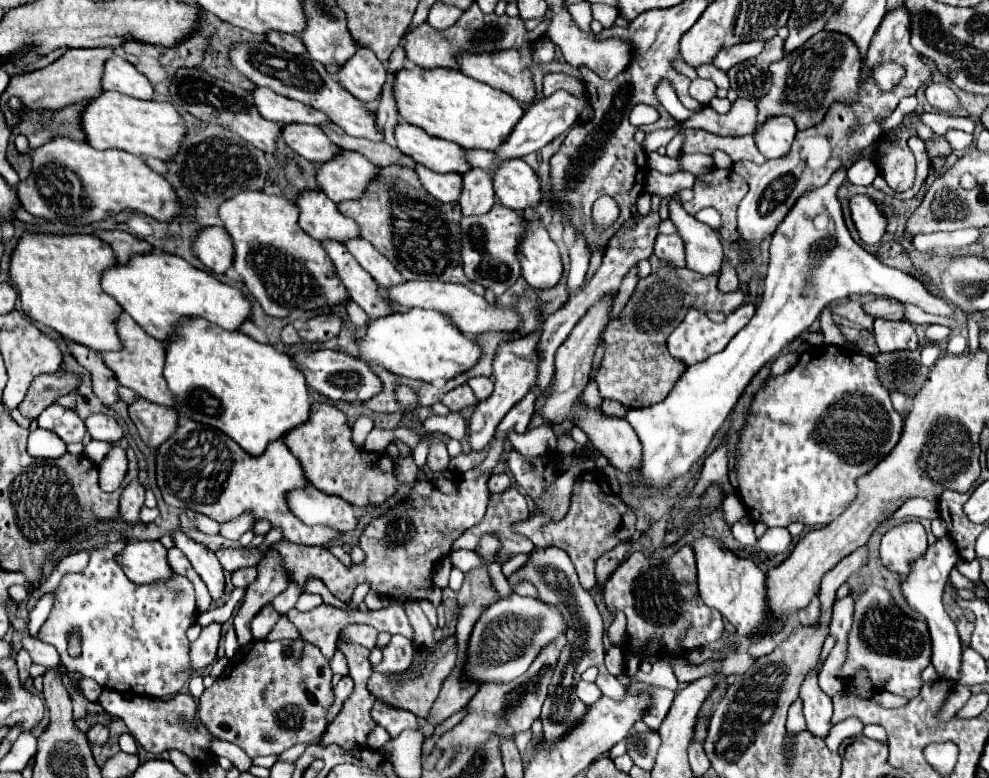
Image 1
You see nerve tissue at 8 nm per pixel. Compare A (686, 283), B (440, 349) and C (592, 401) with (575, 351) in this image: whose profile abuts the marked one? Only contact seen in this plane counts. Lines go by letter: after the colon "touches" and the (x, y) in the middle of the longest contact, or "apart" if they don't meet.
A: touches (604, 331)
B: apart
C: touches (585, 387)

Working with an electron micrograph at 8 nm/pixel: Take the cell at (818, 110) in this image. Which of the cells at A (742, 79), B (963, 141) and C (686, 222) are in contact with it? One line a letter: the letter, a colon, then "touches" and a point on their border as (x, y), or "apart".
A: touches (769, 76)
B: apart
C: apart

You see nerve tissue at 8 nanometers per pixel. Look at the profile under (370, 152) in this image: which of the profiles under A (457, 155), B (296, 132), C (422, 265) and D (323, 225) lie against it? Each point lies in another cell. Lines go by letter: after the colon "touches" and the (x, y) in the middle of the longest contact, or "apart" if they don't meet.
A: touches (406, 153)
B: touches (332, 140)
C: touches (398, 166)
D: apart

